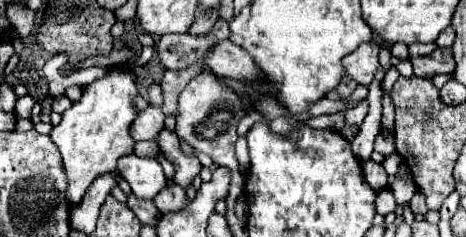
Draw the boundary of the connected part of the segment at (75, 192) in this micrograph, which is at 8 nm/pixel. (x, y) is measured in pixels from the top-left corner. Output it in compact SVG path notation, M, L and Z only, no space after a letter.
M125 63L113 65L107 73L85 85L83 95L73 103L57 127L51 131L53 143L59 147L63 157L63 167L67 171L69 203L79 203L99 173L109 173L117 169L117 159L133 153L135 139L131 137L131 125L137 119L135 97L139 95L139 77L135 71L127 69Z

